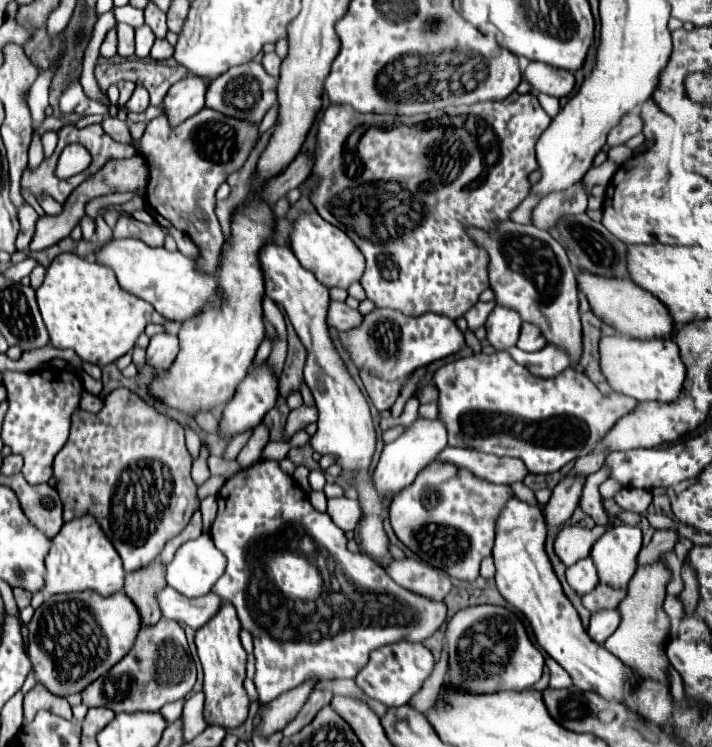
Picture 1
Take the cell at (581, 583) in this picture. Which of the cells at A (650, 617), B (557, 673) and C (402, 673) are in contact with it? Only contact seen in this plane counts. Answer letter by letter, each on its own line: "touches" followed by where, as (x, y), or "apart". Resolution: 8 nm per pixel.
A: apart
B: apart
C: apart

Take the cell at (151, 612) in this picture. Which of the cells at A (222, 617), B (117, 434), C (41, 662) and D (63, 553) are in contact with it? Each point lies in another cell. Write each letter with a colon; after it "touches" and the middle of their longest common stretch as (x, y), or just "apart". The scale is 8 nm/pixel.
A: apart
B: touches (143, 566)
C: touches (135, 605)
D: touches (124, 581)

